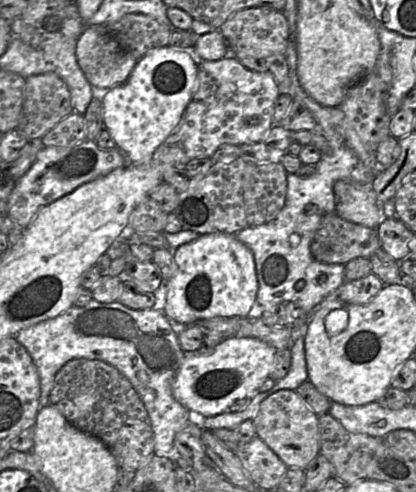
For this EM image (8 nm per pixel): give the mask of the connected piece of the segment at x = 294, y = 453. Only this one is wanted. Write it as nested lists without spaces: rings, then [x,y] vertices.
[[[282,389],[264,399],[253,420],[256,433],[288,468],[305,470],[320,454],[318,416],[296,390]]]

